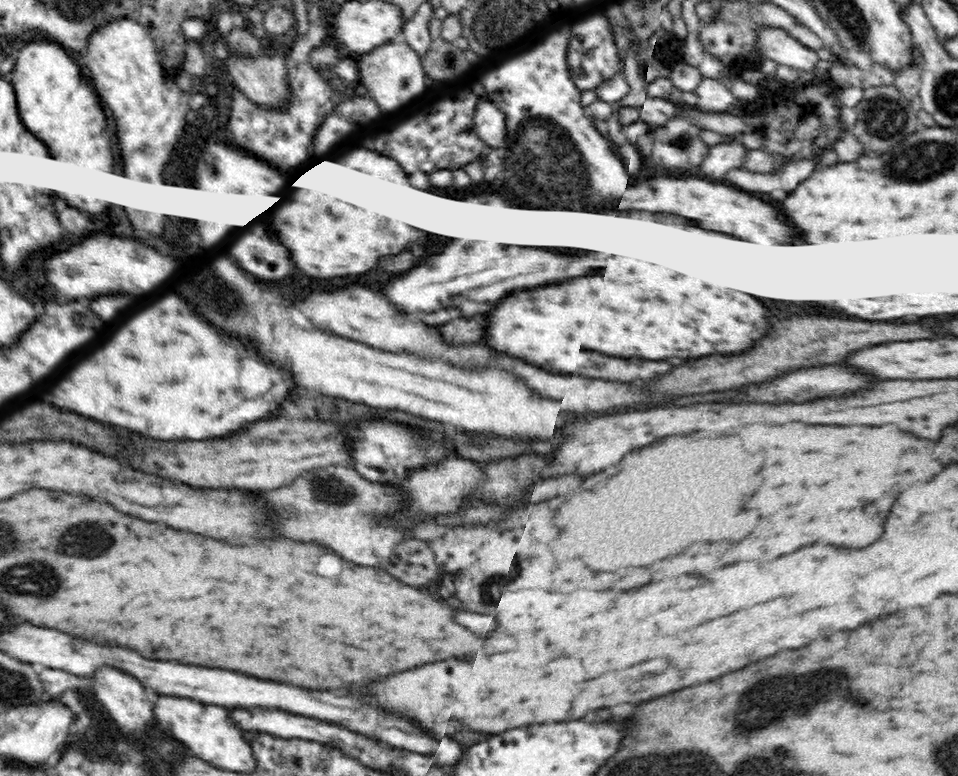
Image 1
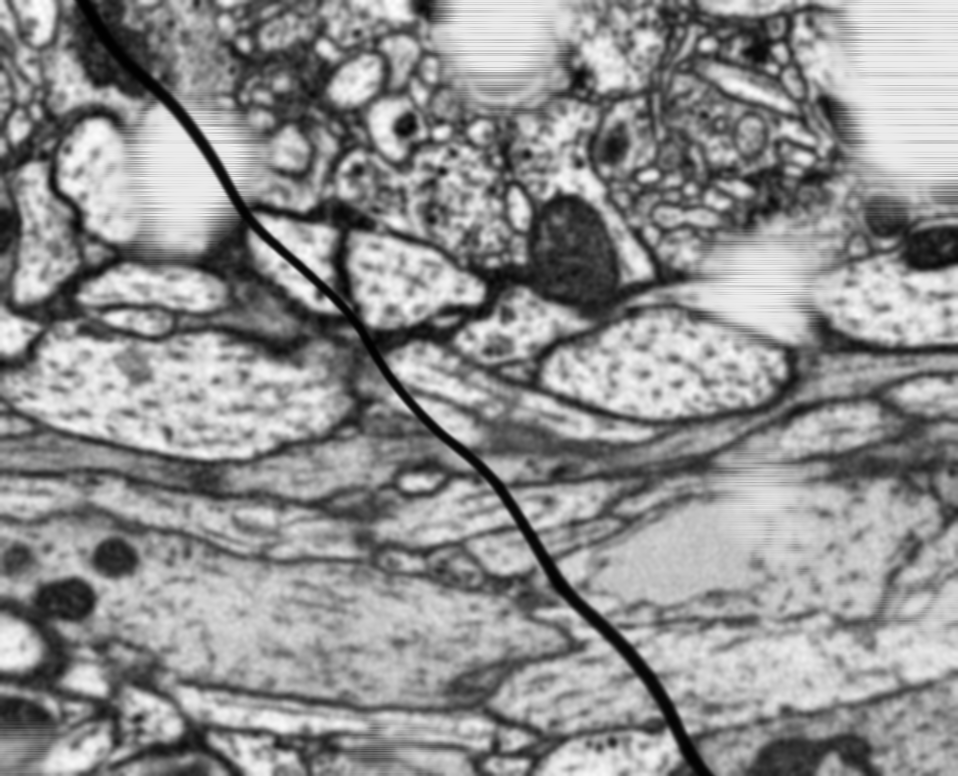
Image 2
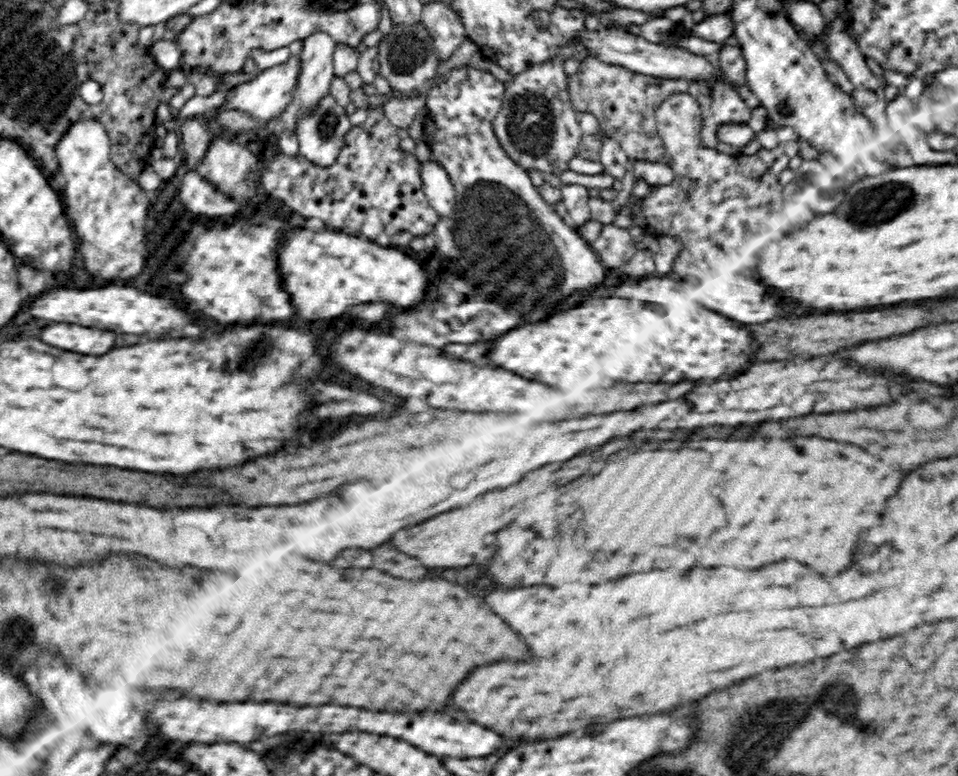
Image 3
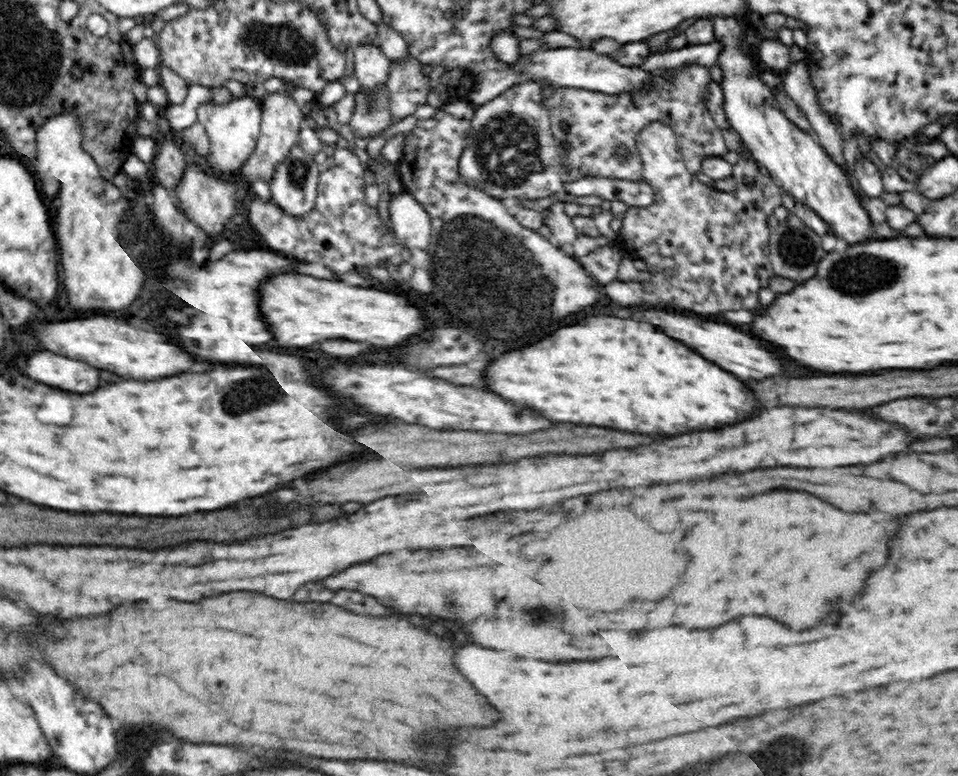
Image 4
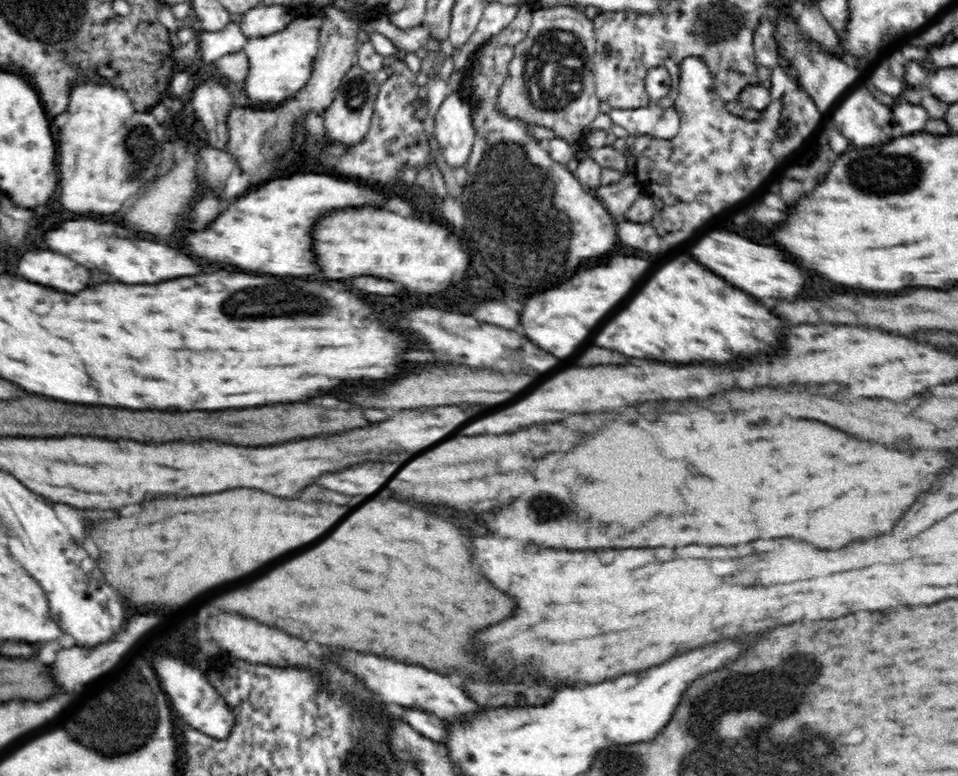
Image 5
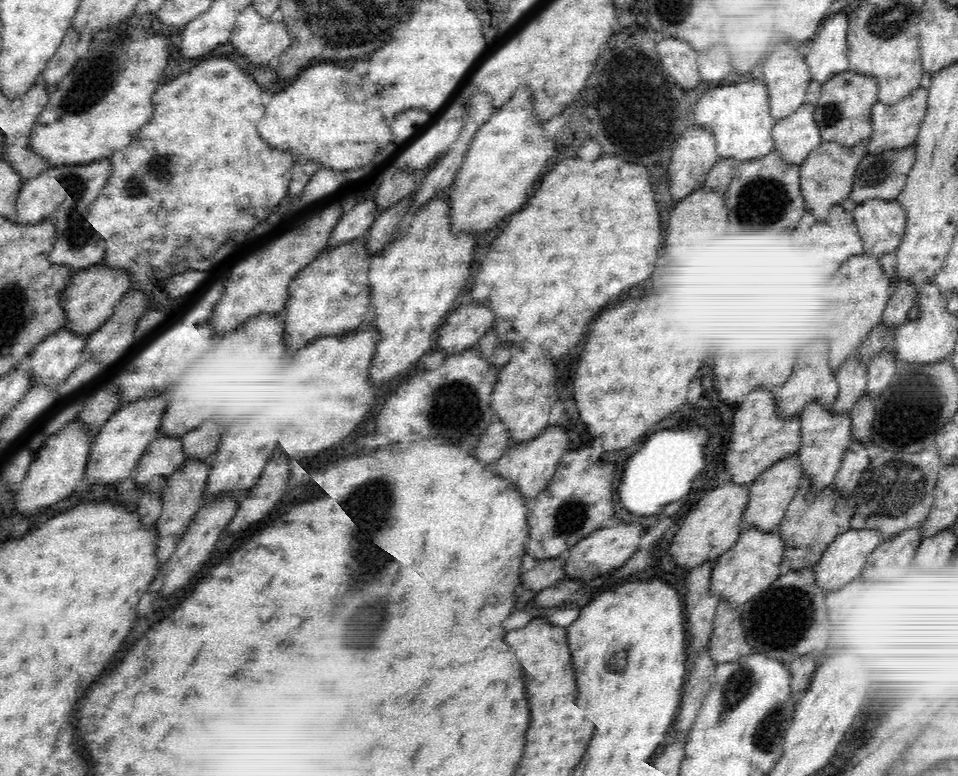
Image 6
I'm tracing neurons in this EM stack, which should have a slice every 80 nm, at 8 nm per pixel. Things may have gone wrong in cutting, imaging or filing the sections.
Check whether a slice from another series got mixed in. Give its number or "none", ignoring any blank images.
6

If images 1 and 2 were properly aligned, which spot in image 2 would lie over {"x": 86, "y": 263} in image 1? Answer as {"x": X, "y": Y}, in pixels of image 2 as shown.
{"x": 99, "y": 280}

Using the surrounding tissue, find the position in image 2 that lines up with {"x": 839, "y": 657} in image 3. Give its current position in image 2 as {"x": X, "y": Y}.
{"x": 863, "y": 708}

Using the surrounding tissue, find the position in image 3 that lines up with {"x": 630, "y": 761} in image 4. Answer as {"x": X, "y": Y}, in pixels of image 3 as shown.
{"x": 665, "y": 686}

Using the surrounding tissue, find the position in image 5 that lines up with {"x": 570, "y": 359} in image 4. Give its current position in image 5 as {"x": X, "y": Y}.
{"x": 581, "y": 300}

